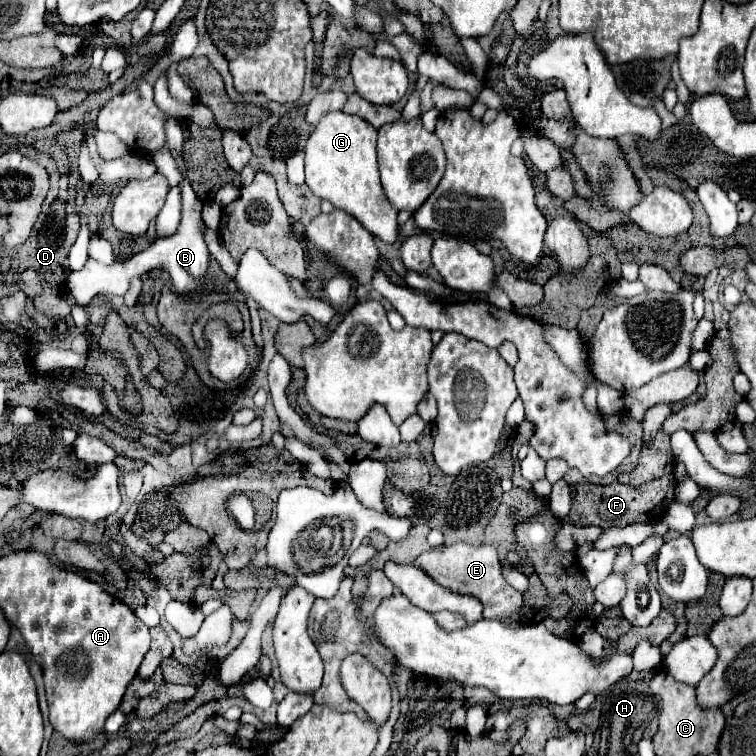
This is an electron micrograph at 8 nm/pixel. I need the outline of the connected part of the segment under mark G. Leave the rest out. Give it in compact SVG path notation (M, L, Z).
M343 111L327 113L311 133L305 147L305 183L317 197L327 199L341 211L353 215L373 237L391 245L399 237L399 209L385 197L375 147L377 129L373 125L367 125L367 121L359 117L345 115Z

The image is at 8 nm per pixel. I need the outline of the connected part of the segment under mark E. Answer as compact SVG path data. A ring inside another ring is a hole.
M455 543L451 547L445 547L443 551L433 549L429 553L423 553L421 557L417 557L415 567L423 567L427 571L427 575L433 577L435 581L439 581L439 585L443 585L445 589L477 597L485 607L483 609L485 619L497 619L507 625L521 625L523 595L519 591L515 591L501 575L499 557L497 557L495 547L491 547L491 545L473 547L467 543Z

